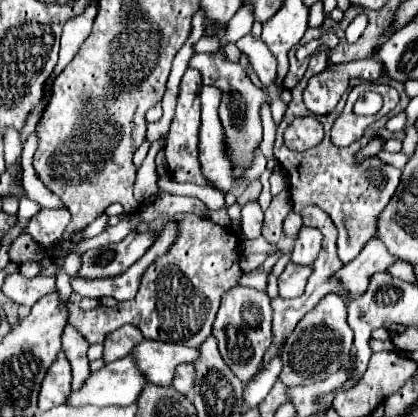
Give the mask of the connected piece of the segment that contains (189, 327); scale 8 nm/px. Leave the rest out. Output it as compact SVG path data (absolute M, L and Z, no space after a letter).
M192 212L158 216L152 222L140 222L136 230L150 230L160 234L160 230L164 230L170 222L178 226L176 242L164 256L158 256L148 266L134 300L120 302L114 308L98 306L94 310L82 310L76 300L70 306L72 326L90 344L102 344L108 332L124 324L136 324L148 340L180 342L192 348L202 346L210 336L212 322L220 306L220 296L236 286L236 280L242 274L238 266L238 236L232 234L230 228L222 228L210 218L196 216Z

